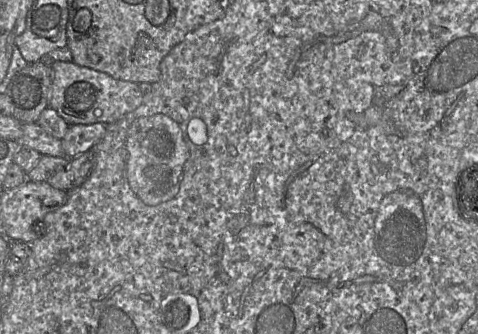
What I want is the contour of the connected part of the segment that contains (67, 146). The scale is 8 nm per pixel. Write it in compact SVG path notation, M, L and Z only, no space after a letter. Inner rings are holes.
M71 124L61 139L62 148L67 158L74 158L89 151L106 132L106 124Z

